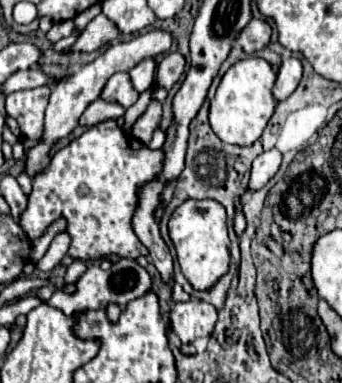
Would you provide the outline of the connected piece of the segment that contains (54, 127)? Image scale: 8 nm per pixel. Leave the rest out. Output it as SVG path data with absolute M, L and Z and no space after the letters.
M150 30L146 34L140 34L128 42L118 42L112 44L106 52L102 52L94 62L82 66L78 72L74 72L70 78L58 82L56 86L52 86L52 94L50 94L50 102L46 108L46 124L44 124L44 134L42 138L36 142L36 146L32 146L26 152L26 164L24 164L24 172L34 178L36 174L44 172L50 164L50 150L52 146L68 136L76 126L78 126L78 118L82 116L82 112L88 108L88 104L92 104L100 92L104 90L108 78L116 72L128 72L130 68L134 68L138 62L146 60L146 58L154 58L158 54L166 54L170 50L174 42L174 36L168 30Z

